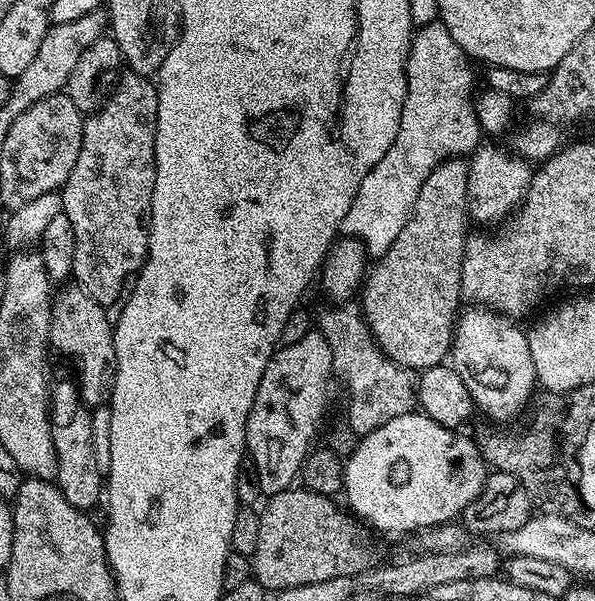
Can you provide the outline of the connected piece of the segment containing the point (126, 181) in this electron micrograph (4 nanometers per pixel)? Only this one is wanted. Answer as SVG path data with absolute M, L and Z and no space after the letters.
M118 85L113 93L108 95L104 105L85 118L79 160L75 160L75 168L59 194L60 209L67 216L67 220L71 220L75 236L72 277L76 285L87 292L87 296L91 296L106 308L112 307L112 302L126 293L127 283L140 271L145 259L149 257L149 213L151 192L155 192L155 132L158 108L156 85Z

